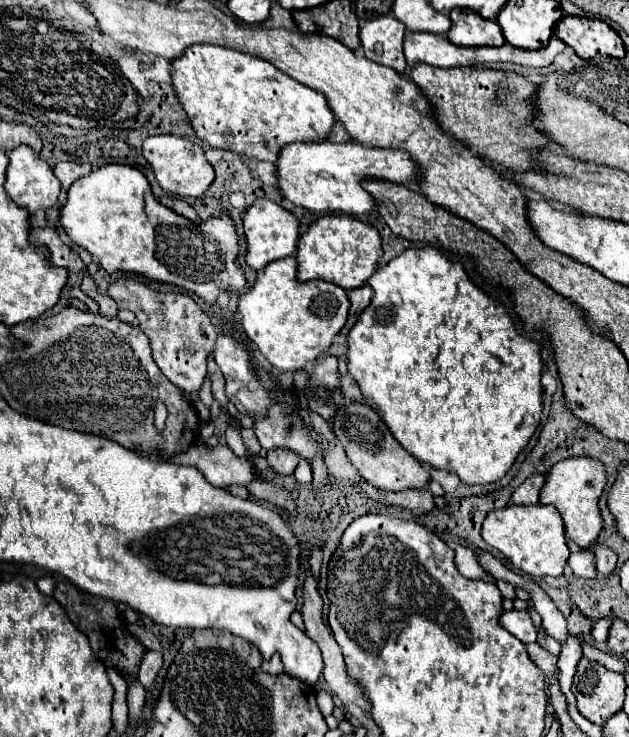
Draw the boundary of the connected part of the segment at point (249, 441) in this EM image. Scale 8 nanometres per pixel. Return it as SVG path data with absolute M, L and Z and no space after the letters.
M242 429L242 431L240 431L240 435L242 435L244 445L246 445L246 449L248 449L248 453L250 453L250 455L260 451L260 443L258 443L258 439L256 439L254 429Z

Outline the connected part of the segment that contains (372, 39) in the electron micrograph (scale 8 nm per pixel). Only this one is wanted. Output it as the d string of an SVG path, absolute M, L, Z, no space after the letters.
M394 15L370 19L360 29L364 57L404 73L406 59L402 53L404 25Z

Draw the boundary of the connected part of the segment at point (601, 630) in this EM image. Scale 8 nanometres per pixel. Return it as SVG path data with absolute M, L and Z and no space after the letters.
M598 619L598 621L594 623L594 627L592 627L592 637L594 637L596 641L606 641L610 625L612 625L610 619Z

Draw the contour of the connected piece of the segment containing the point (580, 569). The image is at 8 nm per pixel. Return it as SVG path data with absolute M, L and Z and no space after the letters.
M580 549L578 553L572 553L568 559L568 565L572 567L572 571L578 577L586 577L586 579L596 579L598 571L594 567L594 555L590 549Z

